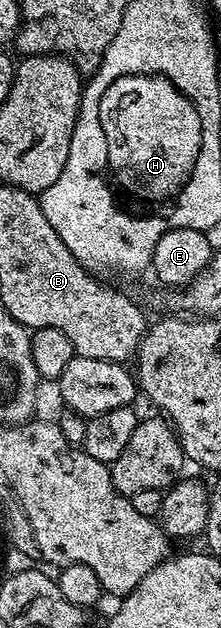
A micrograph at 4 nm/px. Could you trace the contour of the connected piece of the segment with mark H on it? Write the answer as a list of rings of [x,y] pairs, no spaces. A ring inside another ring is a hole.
[[[126,75],[111,85],[101,100],[100,118],[110,144],[110,167],[116,182],[144,196],[168,195],[183,182],[191,168],[201,134],[198,106],[191,102],[163,75]]]

